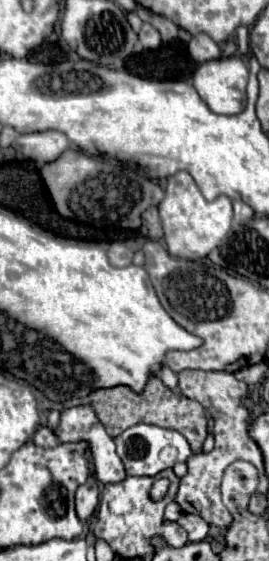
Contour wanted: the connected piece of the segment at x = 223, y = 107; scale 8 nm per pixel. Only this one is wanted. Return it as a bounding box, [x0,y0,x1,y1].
[194,56,248,114]

